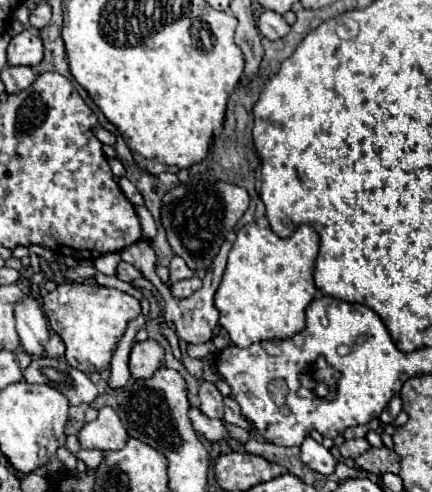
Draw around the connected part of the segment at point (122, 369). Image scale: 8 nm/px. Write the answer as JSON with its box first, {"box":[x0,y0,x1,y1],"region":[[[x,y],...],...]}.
{"box":[110,319,144,387],"region":[[[134,319],[124,335],[124,339],[120,341],[120,347],[116,349],[112,363],[110,363],[110,387],[124,387],[126,381],[130,379],[130,369],[128,369],[128,361],[130,361],[130,349],[132,349],[132,339],[136,335],[136,331],[144,325],[144,319]]]}

